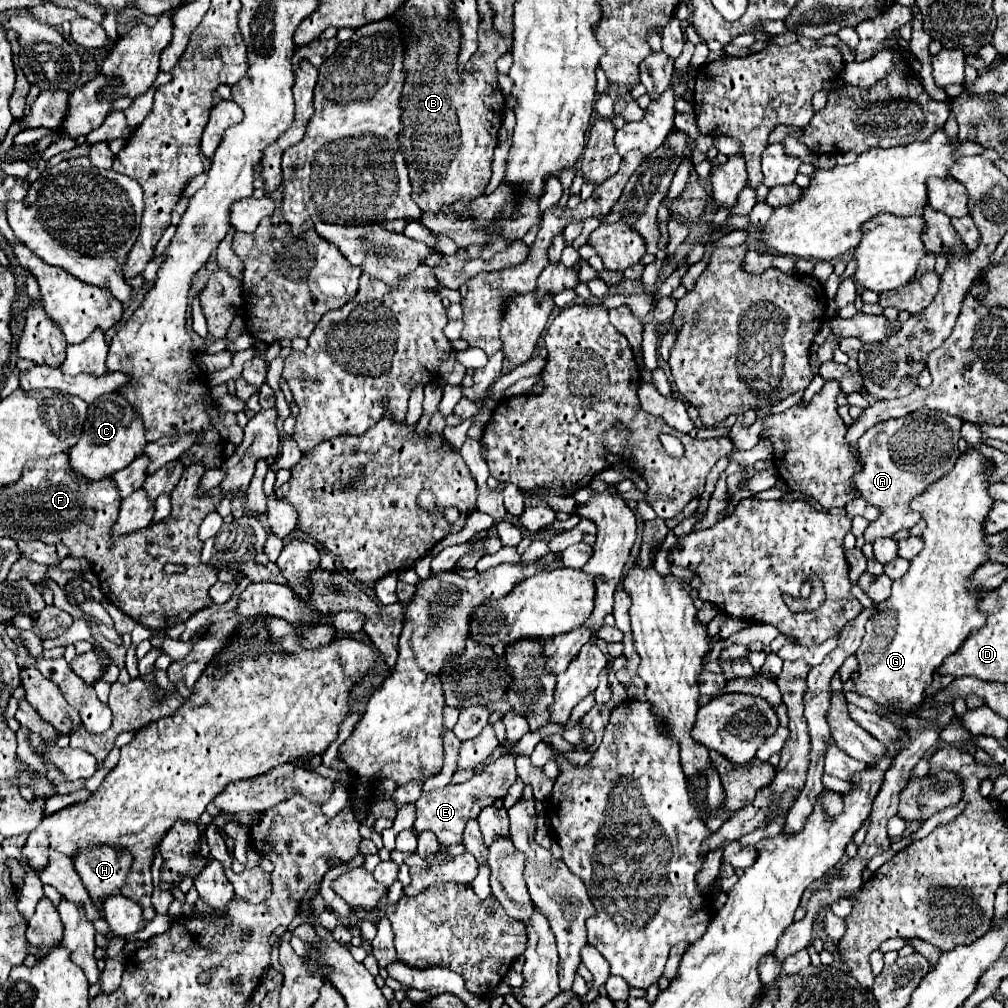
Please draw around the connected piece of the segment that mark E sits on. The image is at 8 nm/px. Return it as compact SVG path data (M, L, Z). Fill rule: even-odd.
M504 754L494 764L488 764L486 770L478 776L472 776L464 784L448 784L442 790L422 794L416 802L416 830L432 830L440 844L462 844L462 832L470 818L476 818L478 812L486 806L492 806L496 798L504 798L510 784L516 780L516 768L514 768L514 754Z

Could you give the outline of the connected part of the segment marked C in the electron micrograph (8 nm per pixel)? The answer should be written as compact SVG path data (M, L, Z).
M118 392L104 394L88 406L84 434L70 450L70 466L76 474L82 474L90 480L100 480L104 476L112 476L116 470L122 470L124 460L132 462L134 456L138 458L146 444L148 440L144 434L144 426L140 418L136 418L136 410L132 410L128 400Z

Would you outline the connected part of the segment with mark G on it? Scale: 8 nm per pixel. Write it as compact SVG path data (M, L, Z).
M970 446L964 454L960 454L956 466L944 474L944 478L932 482L932 486L928 486L920 498L912 502L914 510L922 512L922 518L926 520L926 530L922 534L924 550L910 562L906 576L892 582L890 598L878 604L878 612L868 620L866 636L856 652L860 662L860 680L854 684L854 690L862 696L870 696L882 706L882 712L886 714L908 714L912 708L918 708L924 700L924 690L932 682L934 670L946 656L954 654L974 630L982 628L986 622L986 614L978 608L984 592L970 588L972 574L988 560L984 522L988 510L992 510L994 504L994 498L988 492L988 478L994 474L996 464L986 468L986 462L988 458Z

